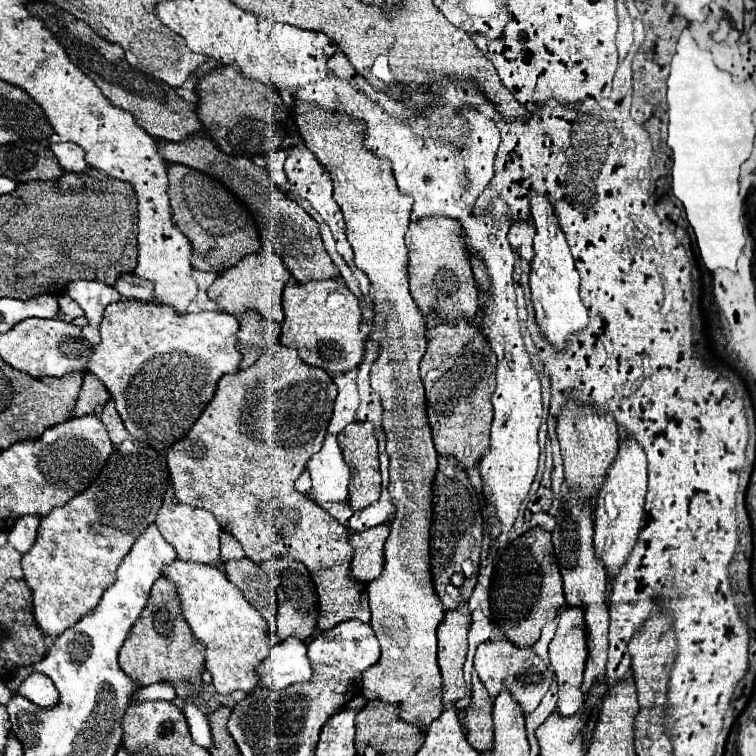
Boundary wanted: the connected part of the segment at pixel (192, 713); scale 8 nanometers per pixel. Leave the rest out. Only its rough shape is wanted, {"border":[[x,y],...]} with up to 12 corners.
{"border":[[192,702],[184,706],[192,740],[210,748],[208,716]]}

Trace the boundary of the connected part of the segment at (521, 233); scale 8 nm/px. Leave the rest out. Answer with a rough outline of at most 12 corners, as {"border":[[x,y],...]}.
{"border":[[514,222],[508,232],[512,250],[532,262],[532,222]]}

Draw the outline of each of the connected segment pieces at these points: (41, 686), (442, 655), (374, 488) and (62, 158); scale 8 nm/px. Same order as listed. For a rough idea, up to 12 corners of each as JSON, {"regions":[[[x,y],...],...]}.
{"regions":[[[28,674],[18,694],[50,708],[58,702],[58,690],[46,674]],[[450,610],[438,626],[444,706],[466,696],[462,666],[470,610]],[[352,422],[338,444],[350,466],[348,504],[380,498],[372,422]],[[62,142],[50,148],[64,172],[84,172],[84,150]]]}

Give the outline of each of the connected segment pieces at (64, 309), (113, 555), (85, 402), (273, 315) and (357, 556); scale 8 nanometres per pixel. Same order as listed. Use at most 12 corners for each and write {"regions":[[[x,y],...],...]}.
{"regions":[[[66,294],[58,298],[66,320],[82,316],[82,310]],[[122,442],[22,556],[56,638],[154,522],[164,454]],[[86,372],[74,416],[94,414],[110,392]],[[270,248],[244,256],[208,288],[222,312],[282,322],[296,282]],[[388,524],[350,534],[350,576],[370,582],[384,564]]]}

